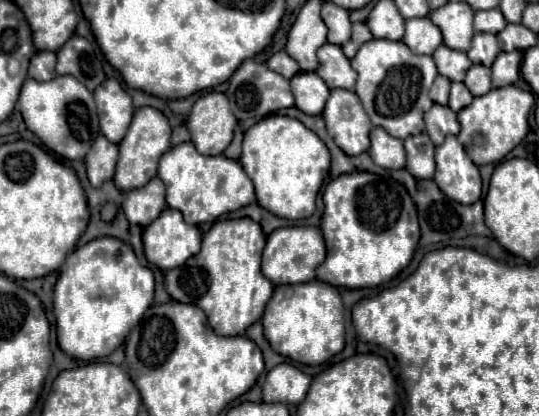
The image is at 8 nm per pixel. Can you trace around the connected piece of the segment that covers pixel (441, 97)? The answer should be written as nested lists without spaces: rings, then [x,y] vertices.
[[[437,76],[433,86],[431,86],[431,100],[435,104],[441,104],[441,106],[447,106],[447,100],[449,100],[449,86],[451,82],[443,76]]]

